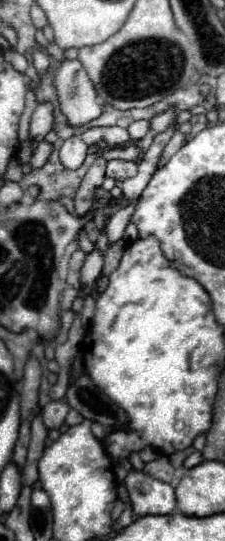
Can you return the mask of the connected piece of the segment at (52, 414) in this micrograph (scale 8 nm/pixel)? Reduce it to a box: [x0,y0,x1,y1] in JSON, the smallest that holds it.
[41,401,69,429]

